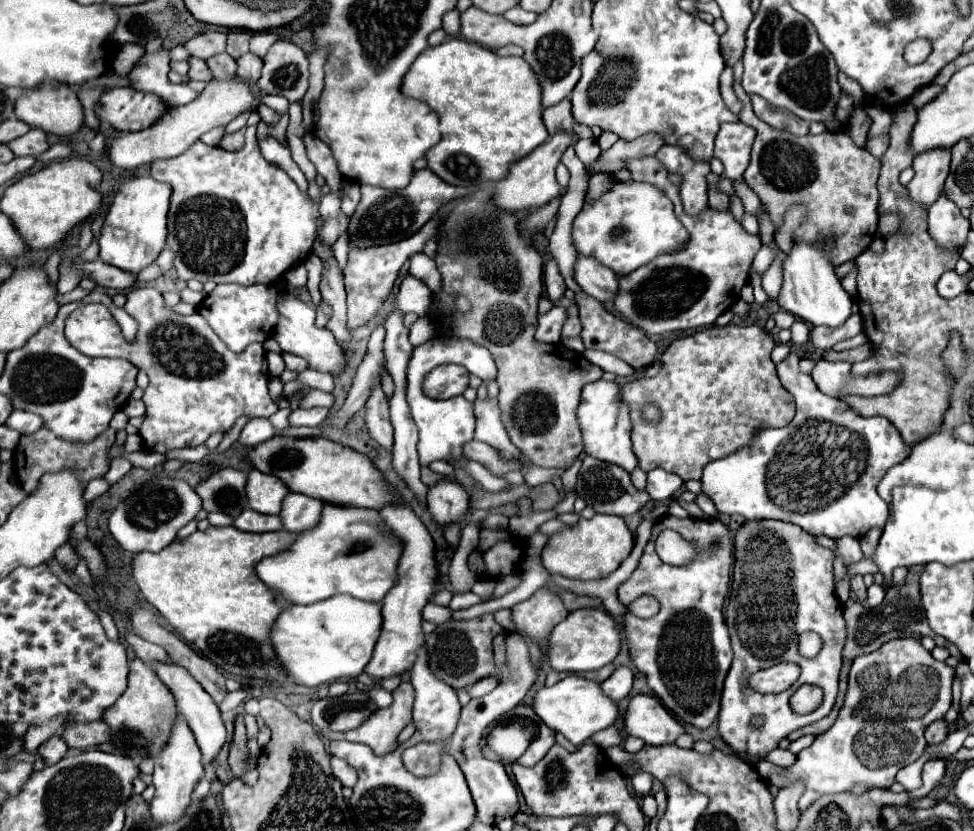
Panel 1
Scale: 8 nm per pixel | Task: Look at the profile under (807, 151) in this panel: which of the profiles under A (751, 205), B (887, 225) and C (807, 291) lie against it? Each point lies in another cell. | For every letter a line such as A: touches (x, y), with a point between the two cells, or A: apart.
A: touches (752, 190)
B: touches (877, 224)
C: touches (808, 241)

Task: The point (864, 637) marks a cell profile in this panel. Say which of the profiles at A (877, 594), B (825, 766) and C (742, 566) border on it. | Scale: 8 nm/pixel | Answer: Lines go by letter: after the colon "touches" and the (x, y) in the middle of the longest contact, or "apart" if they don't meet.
A: touches (879, 604)
B: touches (848, 677)
C: touches (836, 693)

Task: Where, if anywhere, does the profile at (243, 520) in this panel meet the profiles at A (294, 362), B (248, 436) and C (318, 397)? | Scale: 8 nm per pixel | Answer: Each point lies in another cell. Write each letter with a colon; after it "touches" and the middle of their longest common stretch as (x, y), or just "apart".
A: apart
B: apart
C: apart

